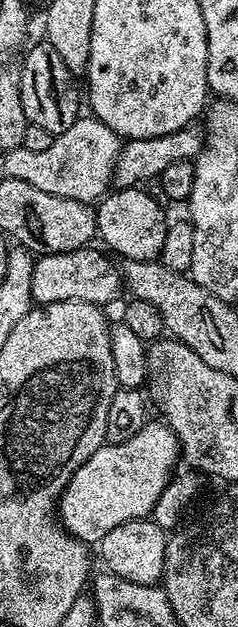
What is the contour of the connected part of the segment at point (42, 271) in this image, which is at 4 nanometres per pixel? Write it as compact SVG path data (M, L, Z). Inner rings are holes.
M94 248L63 252L62 254L42 254L34 261L31 276L31 292L34 303L46 306L67 300L93 302L102 308L108 307L108 302L116 300L123 294L121 271L115 265L114 259L108 253L100 254Z

